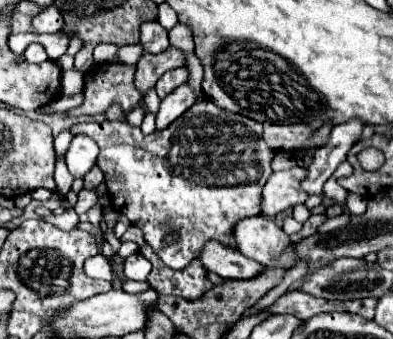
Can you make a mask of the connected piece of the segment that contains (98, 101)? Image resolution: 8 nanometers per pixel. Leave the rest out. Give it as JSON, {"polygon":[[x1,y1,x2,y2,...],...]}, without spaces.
{"polygon":[[104,63,96,65,94,81,84,87,84,103,70,115,98,115,112,103,120,103,128,113,142,101,142,93,134,87,134,65]]}

